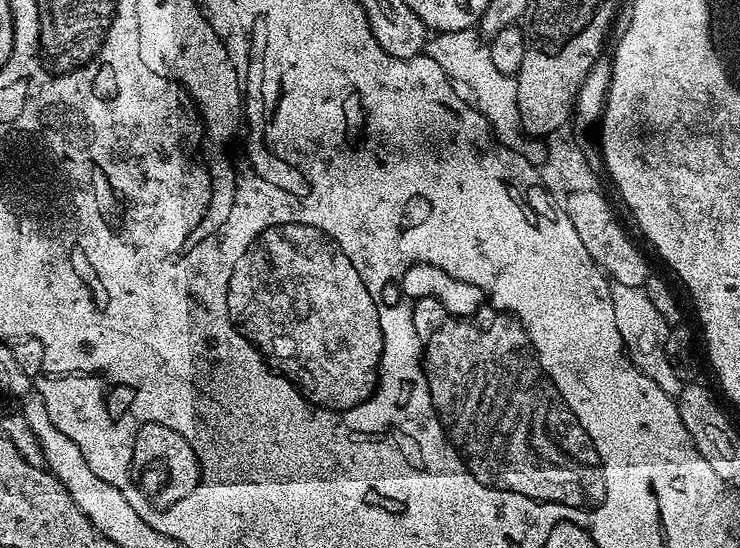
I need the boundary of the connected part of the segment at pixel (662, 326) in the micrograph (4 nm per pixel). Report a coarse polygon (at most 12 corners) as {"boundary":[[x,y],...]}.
{"boundary":[[613,283],[632,364],[679,397],[664,350],[670,326],[641,288]]}

